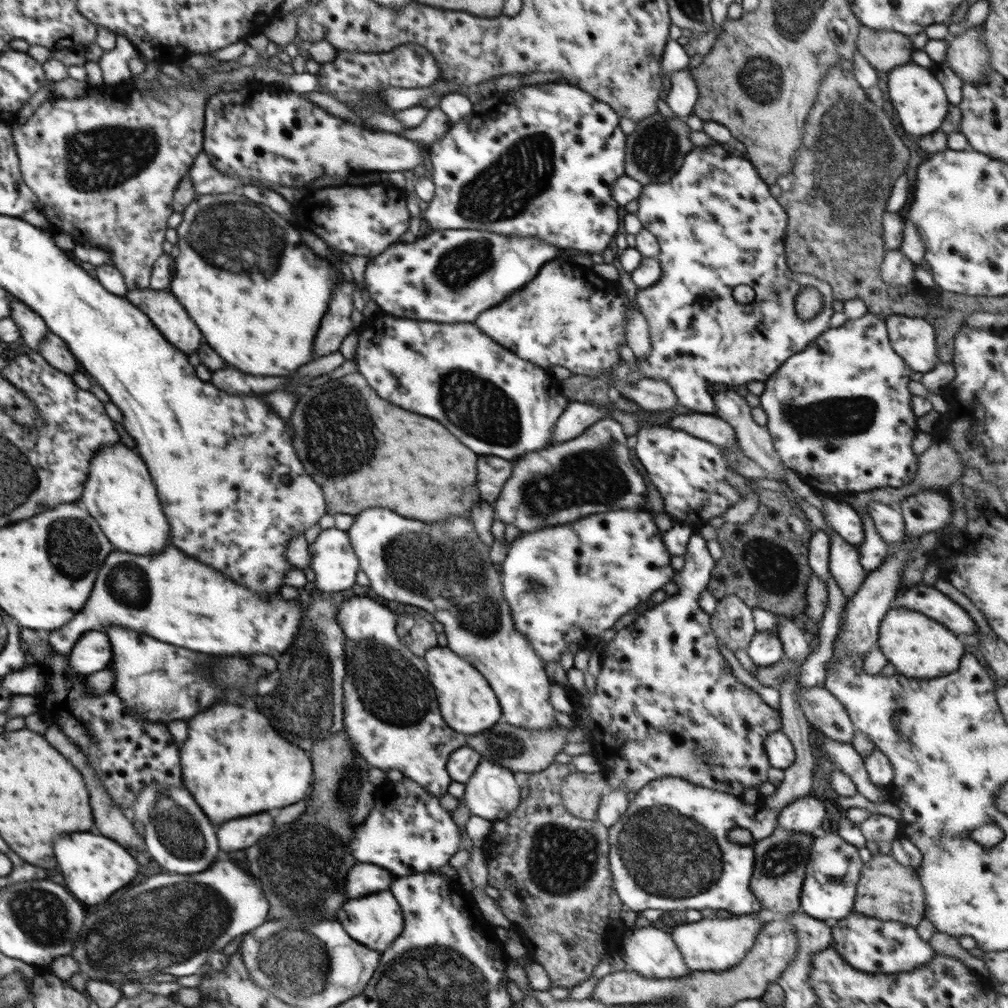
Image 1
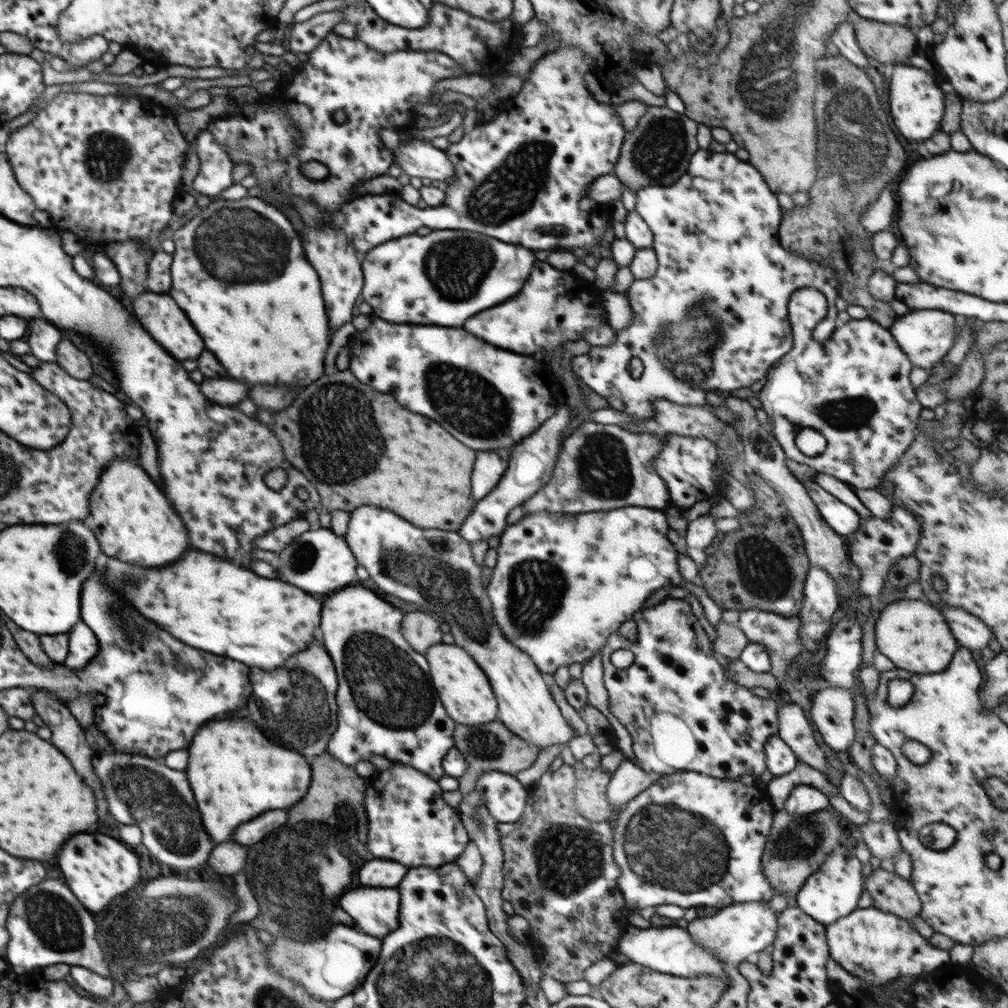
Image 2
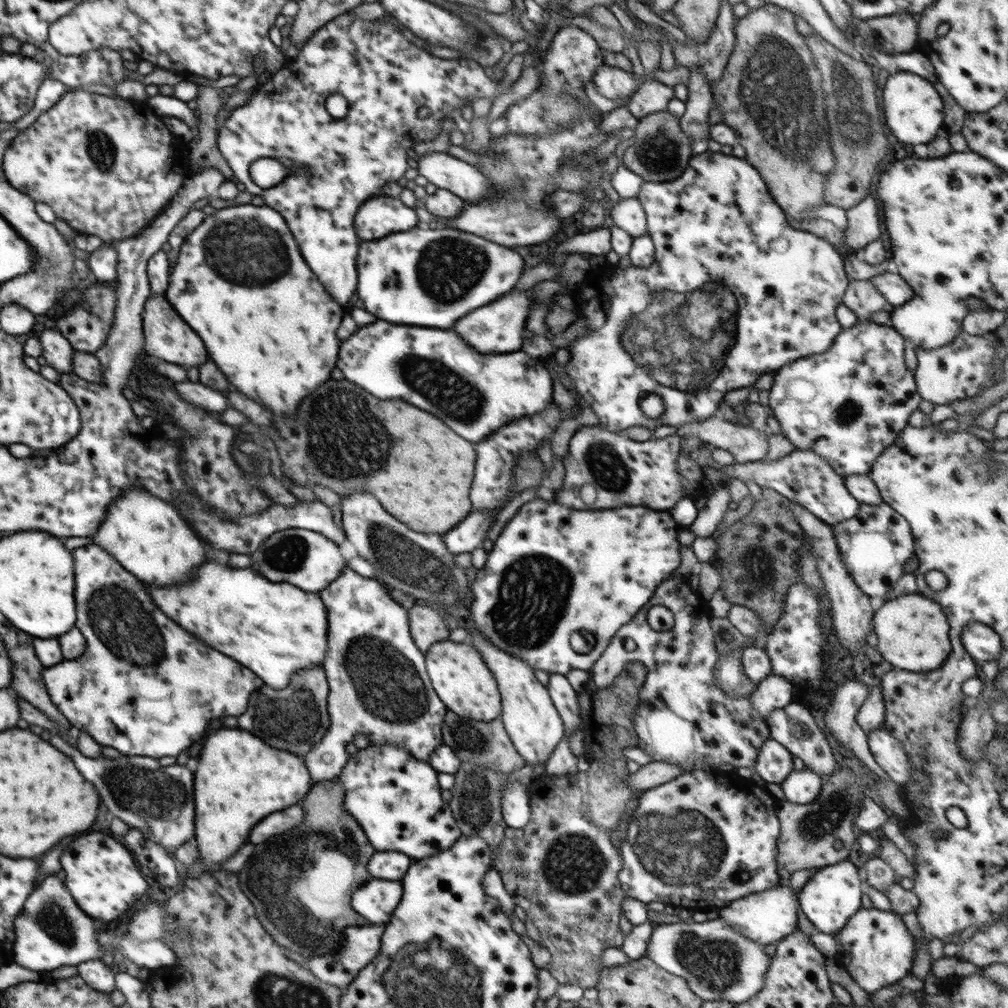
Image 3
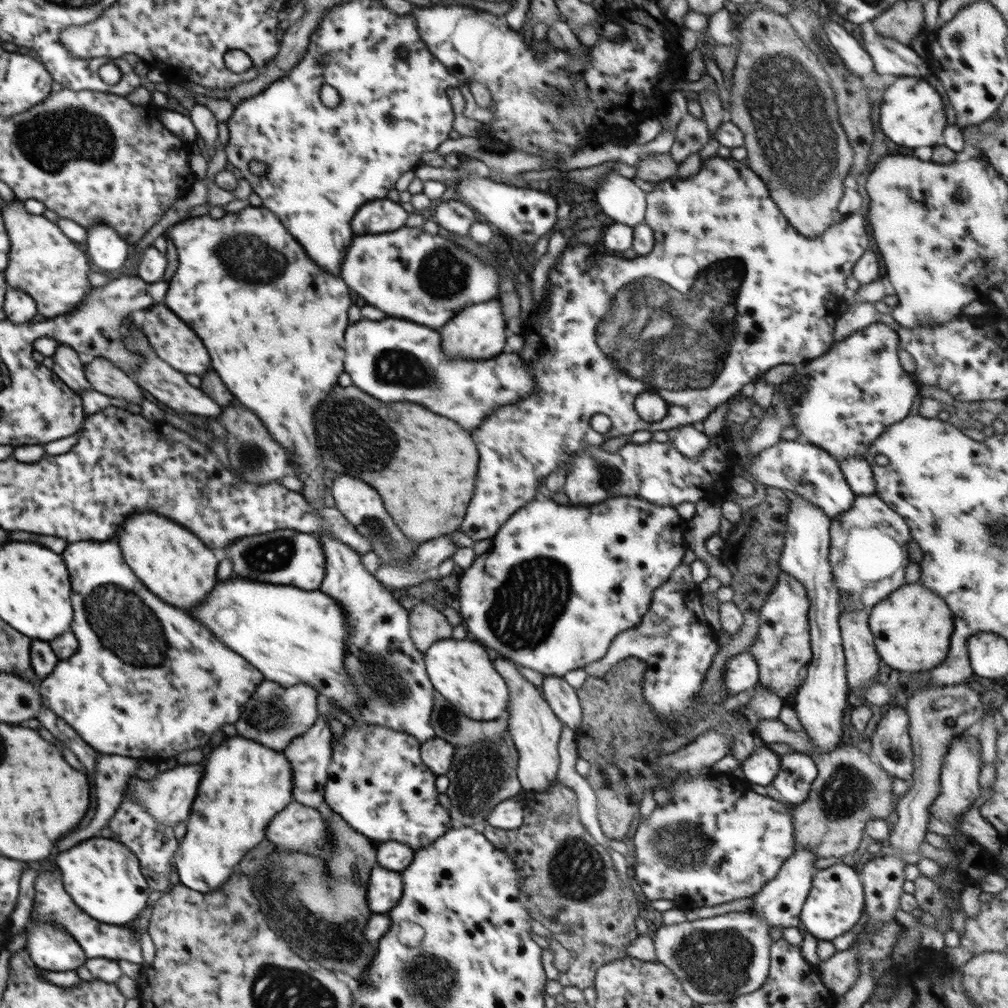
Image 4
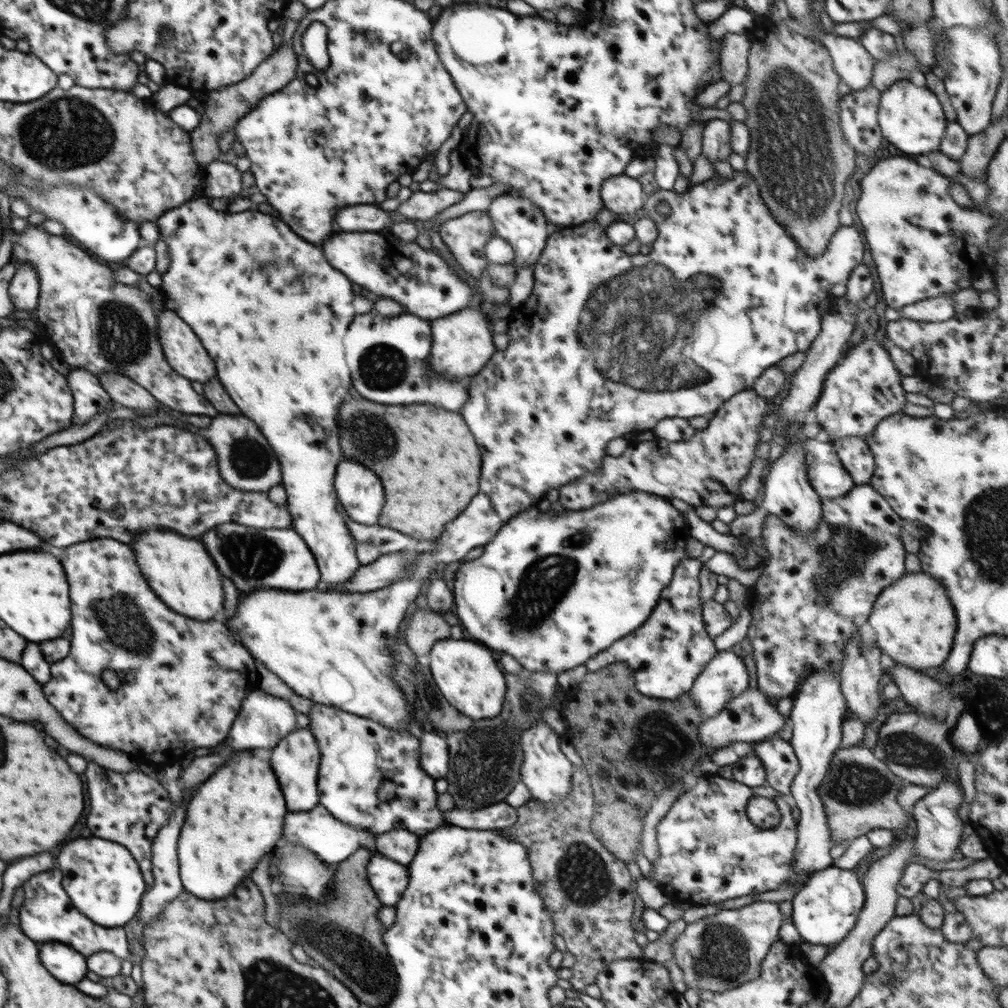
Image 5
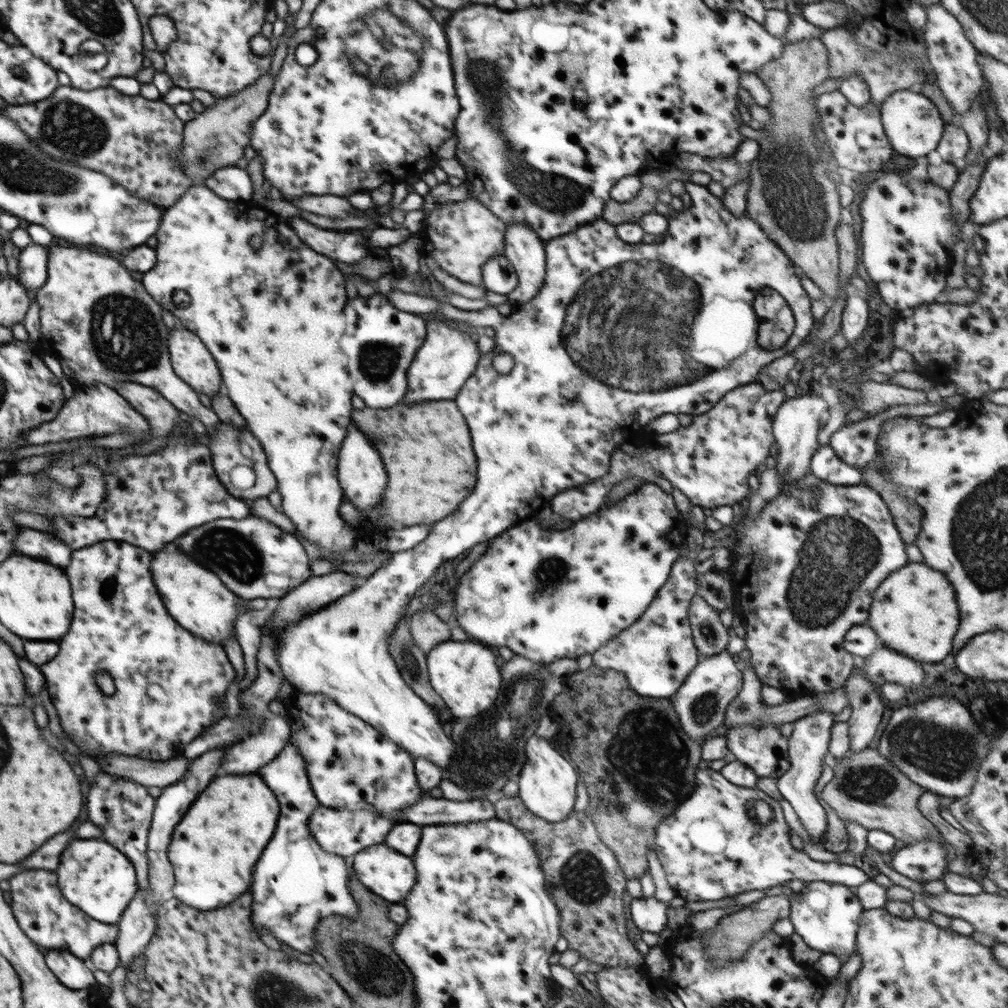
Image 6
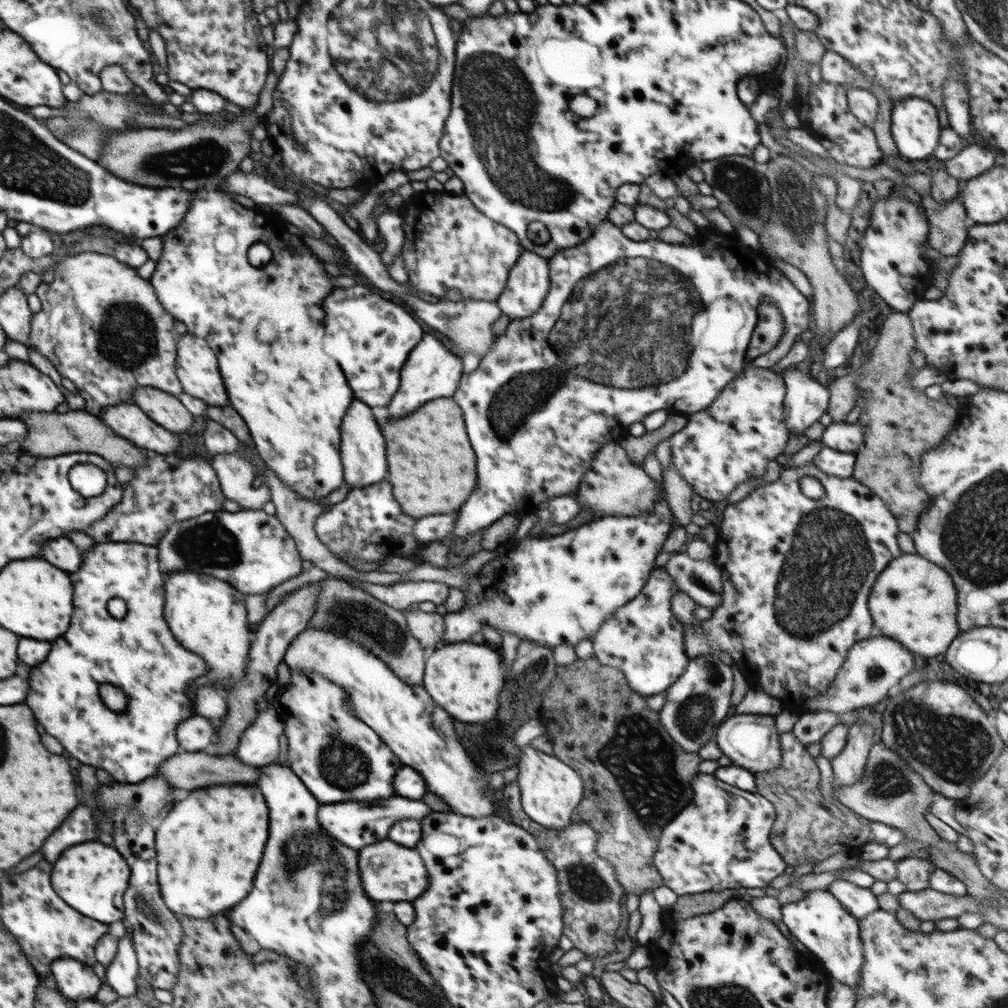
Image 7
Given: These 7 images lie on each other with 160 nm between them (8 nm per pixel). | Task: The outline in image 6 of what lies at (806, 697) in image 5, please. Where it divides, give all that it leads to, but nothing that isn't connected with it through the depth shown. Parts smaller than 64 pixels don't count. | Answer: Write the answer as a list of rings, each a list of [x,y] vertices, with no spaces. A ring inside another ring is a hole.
[[[816,711],[795,720],[792,734],[787,739],[791,766],[783,776],[776,780],[780,794],[794,808],[798,818],[797,822],[802,824],[809,838],[812,838],[812,842],[816,844],[824,843],[829,826],[827,812],[815,795],[814,789],[818,779],[822,776],[824,759],[829,755],[831,728],[834,724],[834,715],[828,711]]]

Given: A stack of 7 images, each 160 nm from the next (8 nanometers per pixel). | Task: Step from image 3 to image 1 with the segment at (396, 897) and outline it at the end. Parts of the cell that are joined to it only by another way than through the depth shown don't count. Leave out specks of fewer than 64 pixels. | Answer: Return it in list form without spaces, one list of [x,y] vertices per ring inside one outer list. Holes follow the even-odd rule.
[[[389,890],[368,894],[366,898],[348,899],[338,909],[336,920],[340,921],[350,938],[380,953],[384,952],[402,934],[404,928],[401,906]]]

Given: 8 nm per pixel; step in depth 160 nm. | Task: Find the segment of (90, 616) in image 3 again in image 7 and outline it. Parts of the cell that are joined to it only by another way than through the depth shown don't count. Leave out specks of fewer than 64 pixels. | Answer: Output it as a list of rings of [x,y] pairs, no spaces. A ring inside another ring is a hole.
[[[106,542],[96,543],[90,550],[86,550],[82,554],[82,566],[78,572],[70,574],[72,578],[72,586],[74,586],[74,614],[72,614],[72,624],[68,628],[68,632],[64,636],[60,636],[58,640],[52,642],[52,648],[48,658],[31,667],[30,674],[26,677],[29,678],[29,691],[25,698],[24,704],[28,705],[34,713],[35,719],[38,723],[42,724],[48,734],[52,734],[54,738],[60,740],[60,744],[70,752],[76,754],[74,758],[78,758],[82,764],[90,766],[98,766],[106,770],[113,776],[116,782],[136,784],[142,782],[145,778],[155,776],[158,772],[159,766],[167,761],[168,758],[175,756],[181,751],[178,740],[176,740],[176,726],[190,718],[195,710],[194,703],[186,695],[187,684],[190,684],[195,678],[204,676],[209,671],[207,662],[200,658],[199,654],[193,653],[191,650],[185,649],[180,642],[173,636],[169,625],[164,620],[164,605],[165,605],[165,592],[164,592],[164,573],[160,572],[158,548],[154,546],[145,546],[136,542]],[[111,598],[122,598],[127,604],[126,615],[124,618],[118,620],[112,617],[106,604]],[[101,684],[113,684],[124,691],[128,697],[128,706],[124,712],[114,712],[110,710],[104,702],[102,702],[99,695],[99,688]]]

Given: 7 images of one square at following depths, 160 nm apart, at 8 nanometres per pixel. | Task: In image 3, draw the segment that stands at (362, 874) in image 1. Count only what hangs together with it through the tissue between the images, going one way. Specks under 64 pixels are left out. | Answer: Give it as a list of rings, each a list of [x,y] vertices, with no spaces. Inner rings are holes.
[[[393,850],[375,851],[367,862],[367,871],[372,879],[401,881],[406,871],[414,862],[412,858]]]

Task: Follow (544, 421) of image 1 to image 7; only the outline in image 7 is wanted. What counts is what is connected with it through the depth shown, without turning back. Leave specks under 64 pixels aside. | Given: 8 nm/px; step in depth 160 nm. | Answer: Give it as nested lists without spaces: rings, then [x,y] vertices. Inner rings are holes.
[[[357,284],[352,287],[335,287],[323,300],[325,310],[324,350],[336,358],[344,370],[348,384],[356,399],[368,406],[386,406],[400,386],[401,368],[411,350],[421,341],[422,326],[400,305],[372,293],[370,288]]]

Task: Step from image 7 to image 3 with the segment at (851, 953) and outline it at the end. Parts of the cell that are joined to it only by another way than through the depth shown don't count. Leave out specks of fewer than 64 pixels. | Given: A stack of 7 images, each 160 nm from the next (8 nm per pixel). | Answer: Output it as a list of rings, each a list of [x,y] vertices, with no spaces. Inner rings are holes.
[[[848,859],[817,869],[797,894],[799,906],[817,932],[834,934],[847,924],[849,918],[862,908],[864,885],[858,877],[858,868]]]

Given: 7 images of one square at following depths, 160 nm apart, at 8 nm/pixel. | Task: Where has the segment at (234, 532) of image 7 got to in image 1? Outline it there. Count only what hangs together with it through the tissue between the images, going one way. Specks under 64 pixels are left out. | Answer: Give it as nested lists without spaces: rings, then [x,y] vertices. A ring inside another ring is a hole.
[[[336,527],[322,529],[313,544],[308,545],[311,556],[311,568],[316,573],[316,581],[310,584],[315,592],[338,592],[356,584],[357,574],[361,570],[359,558],[353,552],[348,533]]]

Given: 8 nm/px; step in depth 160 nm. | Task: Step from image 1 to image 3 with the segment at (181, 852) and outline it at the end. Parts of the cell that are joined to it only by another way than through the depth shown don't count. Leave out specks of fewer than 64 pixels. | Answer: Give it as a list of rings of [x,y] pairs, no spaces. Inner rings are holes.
[[[52,736],[50,740],[56,748],[60,748],[62,752],[66,752],[74,762],[76,768],[84,774],[84,778],[88,782],[92,782],[102,798],[102,802],[107,806],[110,817],[116,816],[128,826],[137,828],[147,839],[152,838],[159,842],[163,848],[169,852],[176,852],[177,848],[183,842],[193,842],[195,840],[195,798],[194,798],[194,769],[193,766],[180,766],[179,764],[161,766],[156,764],[156,760],[148,757],[136,757],[124,755],[120,758],[87,758],[82,756],[76,748],[68,746],[64,740],[60,740],[58,736]]]

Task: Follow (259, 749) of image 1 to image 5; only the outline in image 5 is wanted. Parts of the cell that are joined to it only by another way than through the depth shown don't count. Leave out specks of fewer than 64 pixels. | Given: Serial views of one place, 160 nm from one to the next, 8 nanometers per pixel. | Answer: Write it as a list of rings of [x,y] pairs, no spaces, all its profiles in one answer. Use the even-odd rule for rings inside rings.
[[[244,750],[218,768],[187,802],[185,819],[177,840],[179,875],[183,887],[202,900],[220,900],[232,891],[256,868],[258,860],[274,848],[284,830],[287,806],[271,762]]]

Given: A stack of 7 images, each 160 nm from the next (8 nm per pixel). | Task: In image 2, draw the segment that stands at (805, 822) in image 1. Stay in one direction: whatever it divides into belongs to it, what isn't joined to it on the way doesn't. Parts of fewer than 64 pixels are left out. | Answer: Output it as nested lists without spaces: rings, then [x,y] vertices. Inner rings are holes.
[[[796,785],[784,803],[788,814],[810,814],[829,806],[828,796],[812,785]]]

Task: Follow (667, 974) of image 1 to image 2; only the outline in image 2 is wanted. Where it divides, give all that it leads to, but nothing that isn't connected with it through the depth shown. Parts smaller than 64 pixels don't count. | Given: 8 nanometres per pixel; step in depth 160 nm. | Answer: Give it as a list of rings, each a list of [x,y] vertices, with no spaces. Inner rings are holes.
[[[630,925],[619,938],[616,950],[624,954],[632,963],[642,964],[651,971],[680,976],[680,978],[694,978],[694,976],[720,976],[728,978],[722,969],[722,963],[713,955],[713,950],[703,948],[693,940],[684,928],[638,928]]]

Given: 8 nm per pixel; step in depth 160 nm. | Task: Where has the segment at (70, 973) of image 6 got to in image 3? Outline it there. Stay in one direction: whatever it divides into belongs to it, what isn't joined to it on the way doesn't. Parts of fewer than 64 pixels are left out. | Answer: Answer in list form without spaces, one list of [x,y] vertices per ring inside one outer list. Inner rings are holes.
[[[52,876],[42,880],[26,899],[14,923],[15,941],[12,960],[20,967],[38,972],[54,971],[62,966],[76,966],[90,960],[103,960],[103,950],[97,939],[94,920],[84,914],[62,880]],[[62,920],[70,920],[70,928],[62,928]]]

